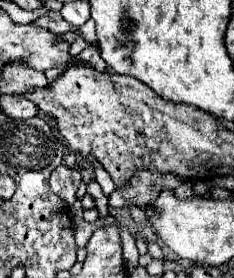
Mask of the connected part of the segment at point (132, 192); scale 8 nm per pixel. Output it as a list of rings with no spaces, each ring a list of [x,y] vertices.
[[[148,170],[137,171],[128,183],[117,188],[109,196],[108,206],[118,208],[127,204],[143,207],[157,198],[161,188],[177,188],[185,182],[191,182],[191,180],[183,180],[175,174],[162,174]]]

